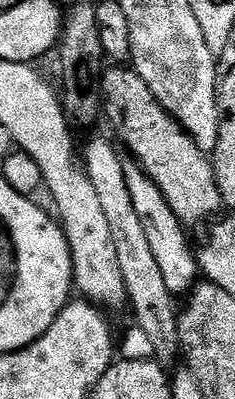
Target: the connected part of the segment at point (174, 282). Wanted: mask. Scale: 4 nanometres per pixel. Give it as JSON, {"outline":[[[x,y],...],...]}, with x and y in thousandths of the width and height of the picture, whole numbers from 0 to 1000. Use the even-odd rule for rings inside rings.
{"outline":[[[562,396],[532,401],[532,444],[540,471],[557,484],[557,506],[574,514],[591,556],[604,559],[643,627],[660,634],[660,659],[672,662],[694,697],[711,704],[711,727],[728,727],[745,747],[800,744],[847,709],[847,642],[830,622],[804,614],[804,591],[787,584],[800,581],[791,564],[770,559],[728,526],[728,516],[711,516],[711,496],[694,496],[694,476],[660,466],[660,456],[600,424],[600,414],[579,401]]]}

